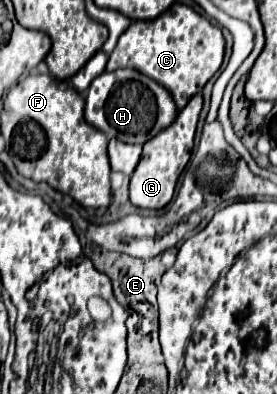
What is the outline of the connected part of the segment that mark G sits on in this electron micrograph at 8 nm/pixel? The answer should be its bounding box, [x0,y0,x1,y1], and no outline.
[129,94,203,208]

